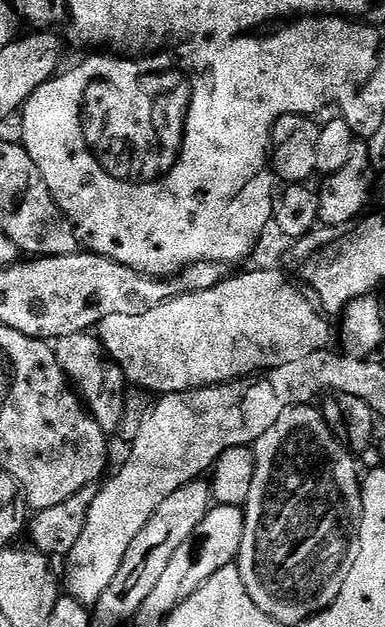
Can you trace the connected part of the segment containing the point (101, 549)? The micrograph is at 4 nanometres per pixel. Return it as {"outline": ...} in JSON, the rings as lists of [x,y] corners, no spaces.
{"outline":[[[328,347],[297,359],[295,363],[285,363],[282,367],[264,370],[260,374],[240,378],[237,381],[191,389],[189,392],[164,394],[148,419],[142,423],[129,457],[119,473],[105,485],[98,486],[93,507],[89,507],[89,519],[85,519],[85,527],[81,531],[81,536],[77,538],[73,551],[66,555],[67,566],[64,567],[63,573],[61,569],[61,585],[66,596],[73,598],[74,601],[80,601],[82,605],[94,607],[97,599],[105,595],[105,587],[109,587],[109,583],[113,583],[114,577],[117,576],[117,571],[125,560],[125,554],[129,551],[129,543],[133,543],[133,539],[141,535],[141,527],[145,527],[145,523],[153,519],[157,507],[161,507],[161,503],[165,503],[165,499],[185,483],[202,478],[205,471],[210,472],[225,450],[253,445],[257,438],[277,423],[277,419],[285,410],[297,405],[310,404],[319,393],[331,389],[341,395],[349,394],[356,397],[359,393],[367,393],[367,389],[355,389],[355,385],[351,385],[351,381],[355,381],[355,369],[351,369],[351,373],[343,369],[343,361],[348,361],[349,358],[346,353],[335,352]]]}

